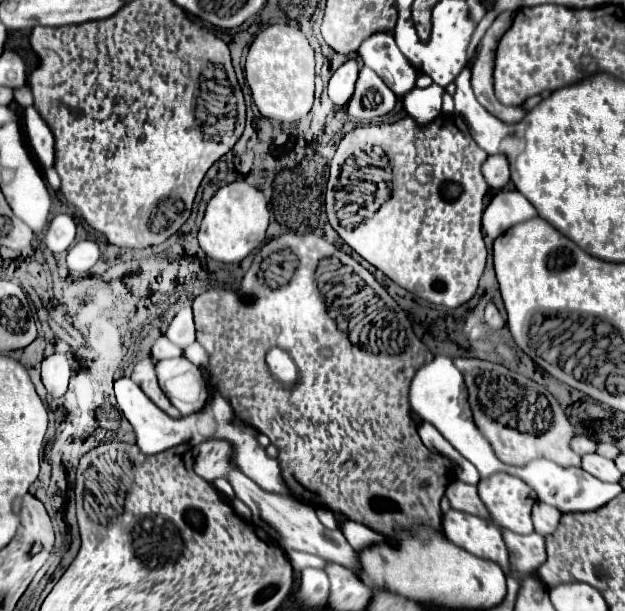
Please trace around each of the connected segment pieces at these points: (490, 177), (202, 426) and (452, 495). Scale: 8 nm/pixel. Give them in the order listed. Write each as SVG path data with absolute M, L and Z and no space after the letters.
M504 154L488 156L488 160L482 166L482 172L492 190L502 190L510 182L510 166L508 166L508 158Z
M118 378L114 382L114 392L116 392L116 400L118 400L120 410L124 412L126 420L132 424L132 428L136 432L136 444L138 444L138 448L144 454L158 454L158 452L164 452L164 450L168 450L168 448L172 448L176 444L182 444L182 442L192 442L192 446L196 446L202 440L224 438L224 440L230 440L234 444L236 464L240 466L240 470L252 482L256 482L266 492L292 496L292 492L288 492L288 486L284 484L284 478L282 478L278 462L268 458L266 450L258 444L256 430L246 426L244 422L240 422L232 414L230 404L220 394L214 394L200 411L192 413L186 418L174 420L166 412L162 412L158 406L154 406L154 402L150 398L146 398L146 394L142 394L140 386L134 384L130 378Z
M452 482L446 490L446 496L450 500L450 506L456 508L456 510L464 510L464 512L470 512L470 514L476 514L476 516L482 516L484 520L490 518L486 506L482 504L478 492L476 492L476 486L472 484L466 484L466 482Z

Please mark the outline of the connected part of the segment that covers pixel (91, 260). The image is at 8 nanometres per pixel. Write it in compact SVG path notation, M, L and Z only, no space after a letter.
M80 240L68 250L70 272L88 272L100 258L100 246L94 240Z

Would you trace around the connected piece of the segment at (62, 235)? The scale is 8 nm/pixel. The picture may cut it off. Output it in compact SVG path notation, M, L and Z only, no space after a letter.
M58 214L54 216L54 220L48 226L46 232L46 246L56 254L56 252L64 252L72 246L76 238L76 222L70 214Z

